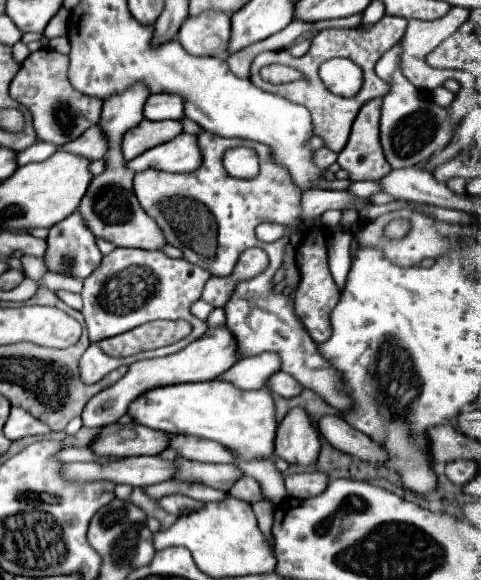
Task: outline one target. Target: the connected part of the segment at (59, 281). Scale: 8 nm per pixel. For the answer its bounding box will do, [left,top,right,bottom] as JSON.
[44,271,82,293]

